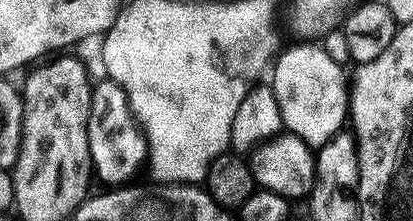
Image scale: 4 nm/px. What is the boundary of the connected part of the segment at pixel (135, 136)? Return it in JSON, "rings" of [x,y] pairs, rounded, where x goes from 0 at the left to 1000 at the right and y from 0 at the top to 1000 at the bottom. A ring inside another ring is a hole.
{"rings":[[[247,353],[218,403],[218,529],[213,534],[213,661],[218,665],[218,733],[230,801],[249,814],[257,842],[295,842],[315,814],[334,774],[346,774],[356,738],[354,620],[344,611],[334,548],[315,498],[315,448],[305,434],[305,407],[288,389],[278,362]]]}

